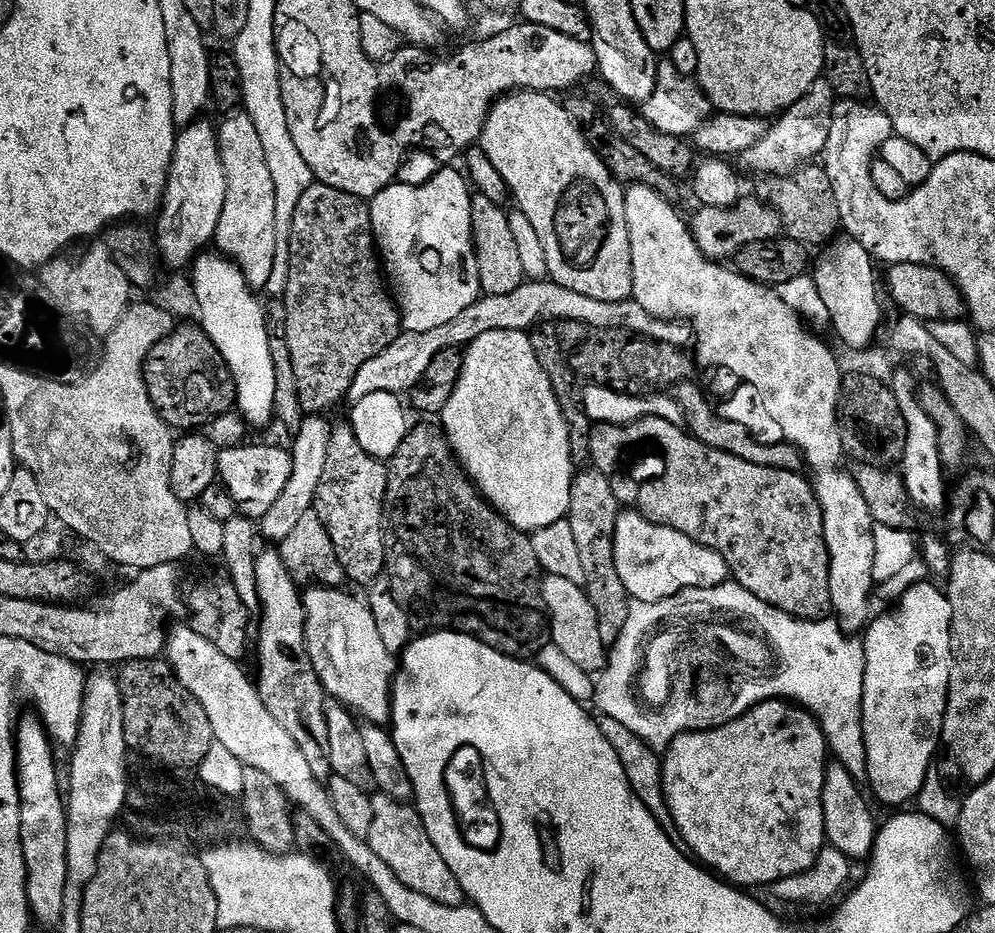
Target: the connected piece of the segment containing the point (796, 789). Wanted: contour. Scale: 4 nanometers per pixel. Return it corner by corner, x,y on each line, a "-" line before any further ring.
767,700
754,706
745,716
739,716
728,724
711,728
705,732
683,732
674,738
662,756
662,771
664,774
664,797
672,815
675,831
680,831
679,839
683,847
703,867
711,870
715,875
731,882
736,886
743,886
748,890
756,890
759,884
771,886
780,879
790,878
792,875
802,874
810,870
819,856
819,852
826,847
824,834
824,811
822,810
822,790
824,789
824,772
830,763
828,743
820,723
809,712
786,700

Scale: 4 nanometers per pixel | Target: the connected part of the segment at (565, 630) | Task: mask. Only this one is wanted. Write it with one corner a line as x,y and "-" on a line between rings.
545,575
540,593
544,599
544,608
550,617
551,647
562,650
562,654
566,654
566,658
571,658
582,670
593,674
603,672
608,663
609,651
598,634
598,614
595,613
583,587
567,581
566,578

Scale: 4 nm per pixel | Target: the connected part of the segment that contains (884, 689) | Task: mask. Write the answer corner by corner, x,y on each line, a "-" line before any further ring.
932,582
913,583
909,587
901,594
896,608
882,613
877,620
875,617
867,625
862,636
862,722
868,763
867,783
872,784
871,795
876,795
882,803
889,804
892,810
911,805
917,799
927,770
934,764
932,755
935,754
936,744
938,748
938,741
944,731
944,715
948,705
948,687
952,673
952,607
948,597
941,589
939,592

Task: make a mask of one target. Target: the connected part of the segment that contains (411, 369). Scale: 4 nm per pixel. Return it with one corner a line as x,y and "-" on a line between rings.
526,282
513,290
511,294
481,295
474,306
466,306
458,318
445,322
435,330
425,332
404,332
382,354
370,358
358,374
354,374
354,382
346,397
349,405
362,402
370,394
394,392
397,394
411,393
412,387
426,374
434,357
442,354
442,350
458,348
467,349
482,334
490,334
490,330
514,330
528,332
540,321
582,322
590,330
622,330
634,336
645,336
648,340
657,340
659,344
669,344
675,348
687,349
693,343
692,325
683,320
663,320
654,314
646,314
642,306
634,299
622,302
601,302
598,298
590,298
578,294
575,290
566,290
566,286
558,286
551,282

